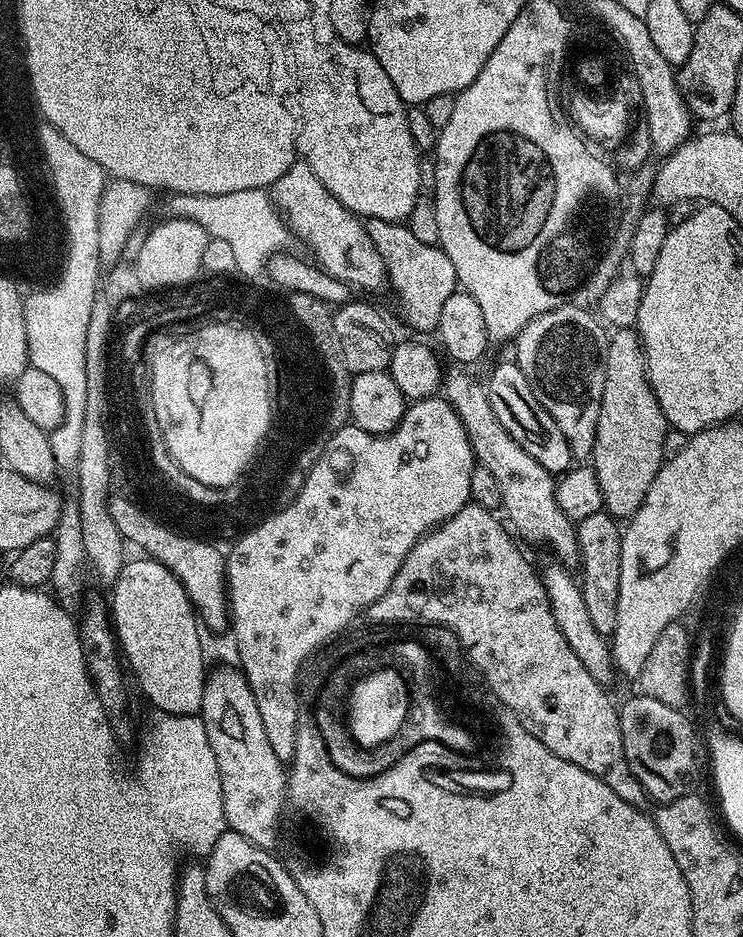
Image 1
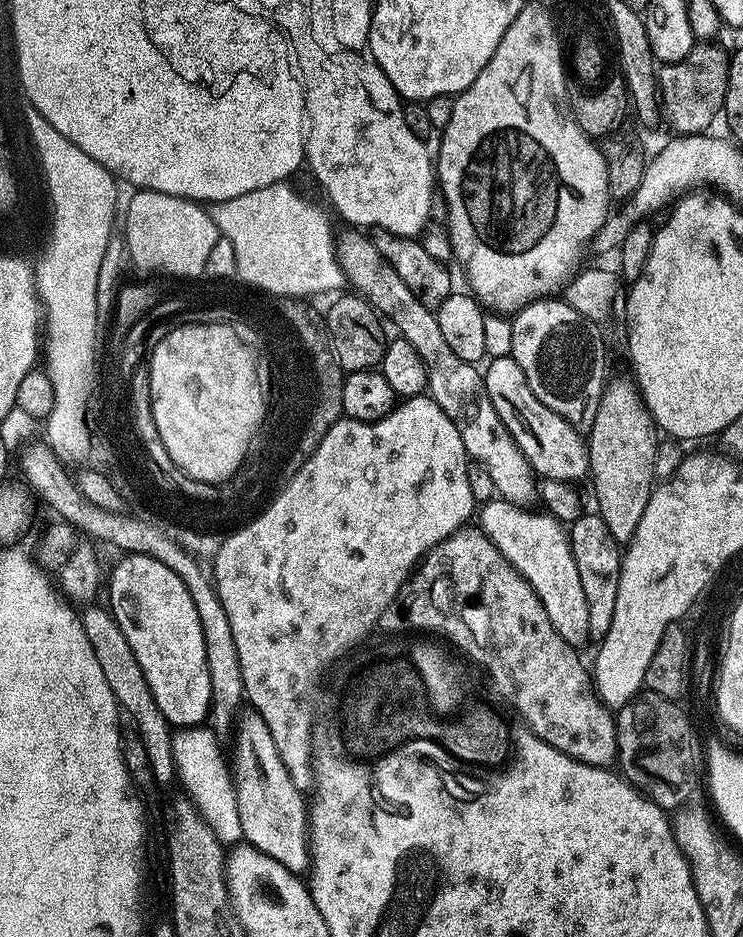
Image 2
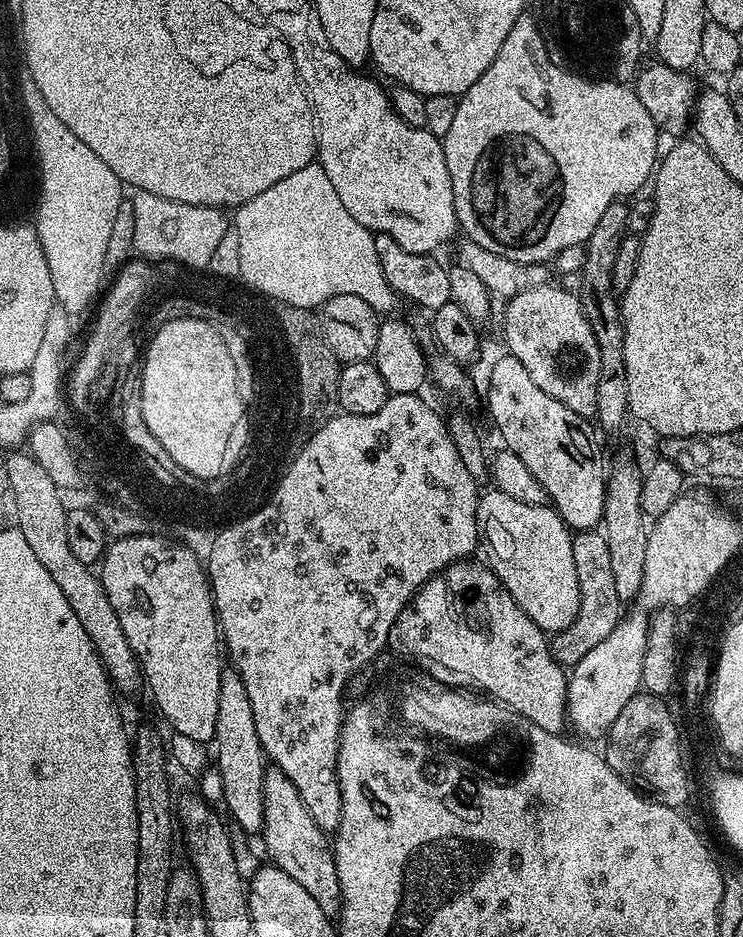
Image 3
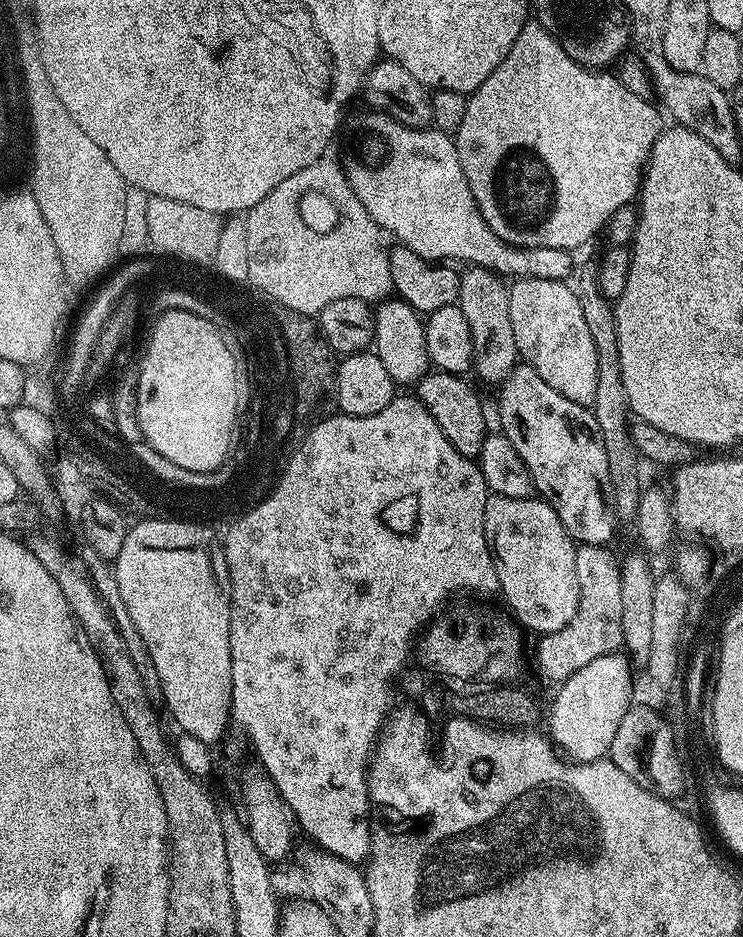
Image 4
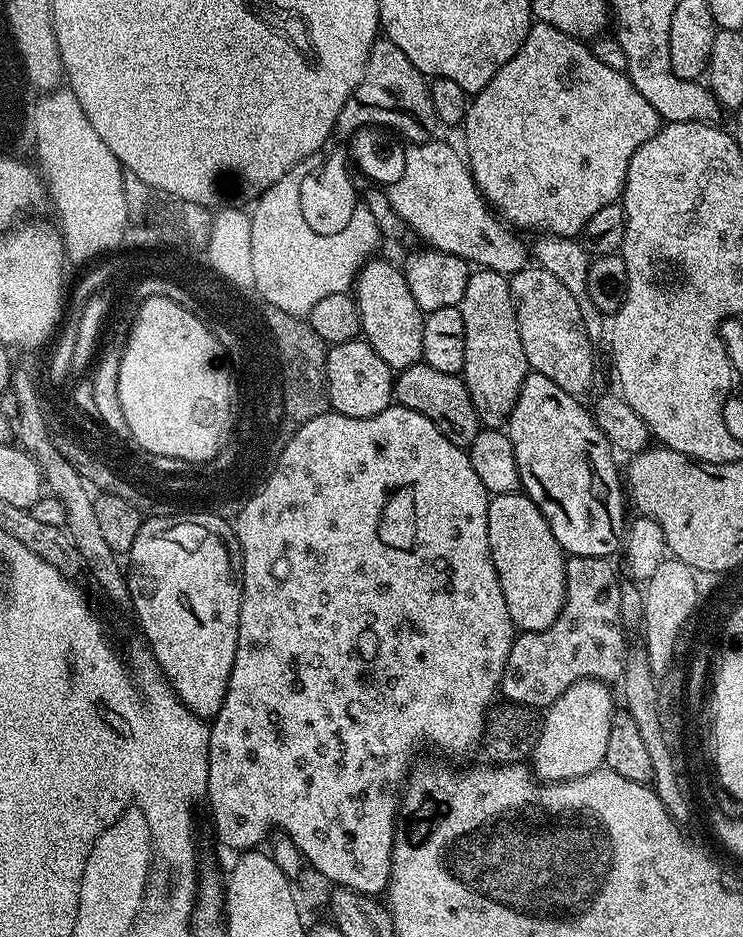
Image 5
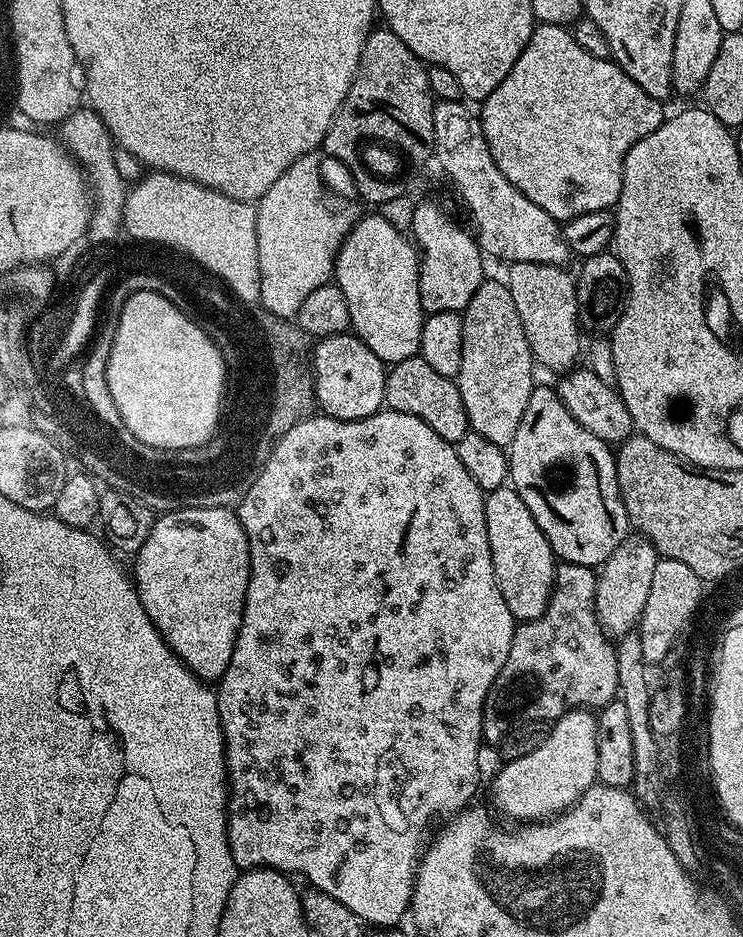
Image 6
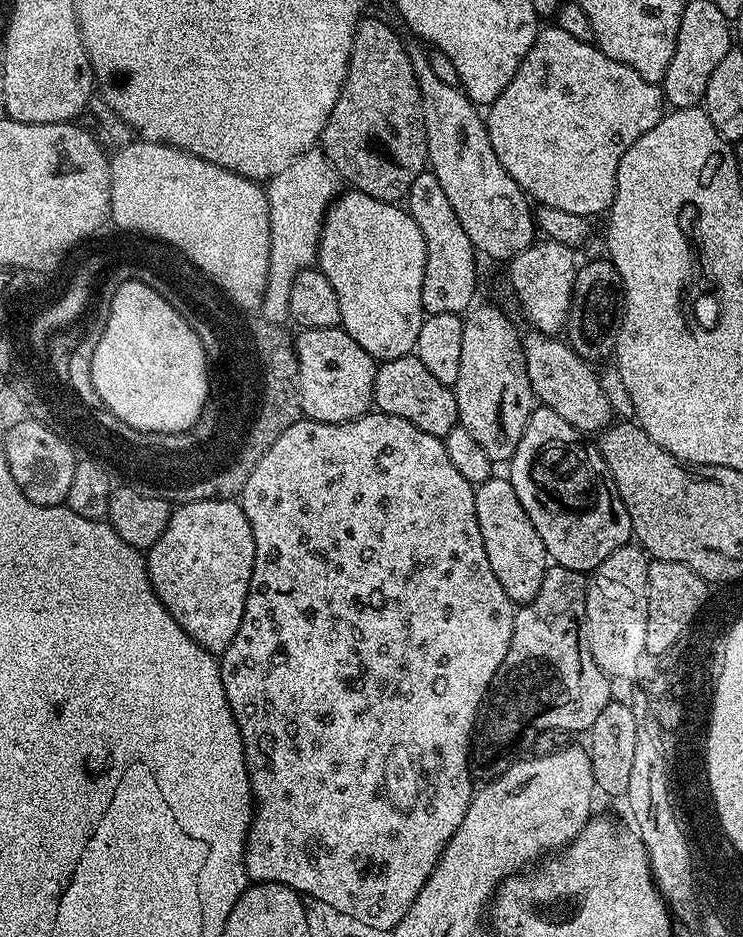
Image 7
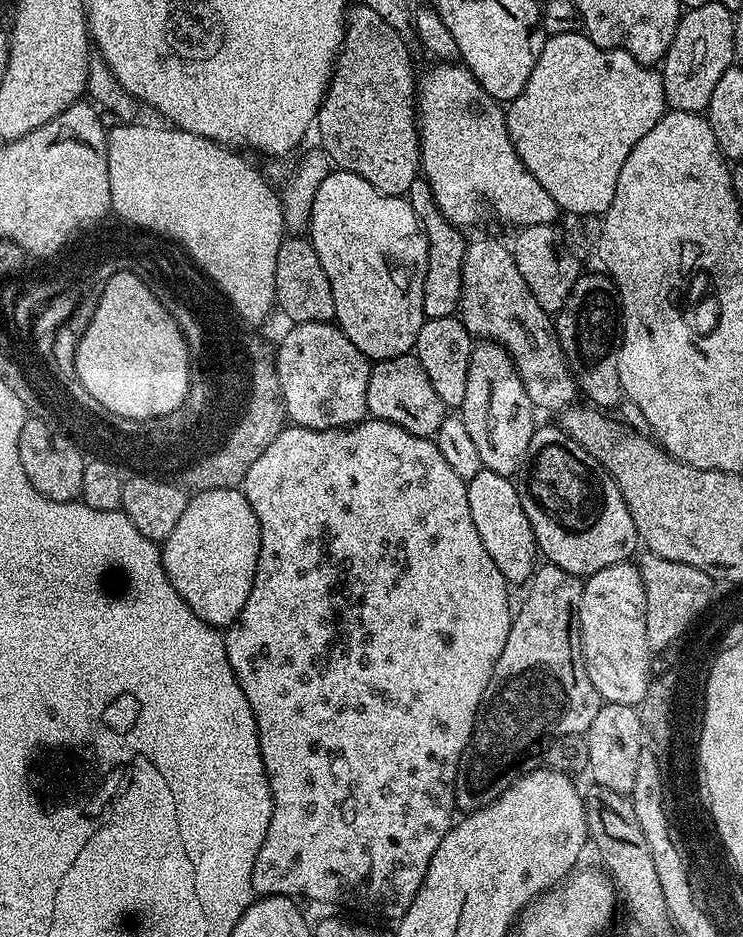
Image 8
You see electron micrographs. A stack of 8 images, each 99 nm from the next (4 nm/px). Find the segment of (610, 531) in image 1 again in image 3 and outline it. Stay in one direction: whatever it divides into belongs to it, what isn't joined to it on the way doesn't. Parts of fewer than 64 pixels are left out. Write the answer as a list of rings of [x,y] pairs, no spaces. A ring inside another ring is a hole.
[[[580,530],[572,537],[574,546],[574,570],[578,570],[578,590],[580,605],[576,620],[570,626],[555,633],[550,647],[556,660],[565,666],[575,666],[598,646],[598,642],[609,637],[621,622],[622,602],[618,598],[618,590],[614,587],[614,570],[610,566],[610,546],[608,539],[600,530]]]

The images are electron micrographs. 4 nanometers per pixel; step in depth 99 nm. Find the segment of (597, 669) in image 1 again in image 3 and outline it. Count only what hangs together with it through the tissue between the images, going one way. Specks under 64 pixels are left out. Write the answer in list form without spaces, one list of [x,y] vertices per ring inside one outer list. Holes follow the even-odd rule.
[[[499,490],[484,492],[476,507],[476,527],[482,533],[482,544],[488,547],[487,563],[494,575],[510,590],[514,602],[526,610],[530,618],[545,634],[555,634],[575,622],[580,605],[578,590],[578,570],[574,570],[573,533],[564,519],[556,513],[555,508],[539,504],[530,506],[526,502],[518,502],[510,498],[510,494],[502,494]]]

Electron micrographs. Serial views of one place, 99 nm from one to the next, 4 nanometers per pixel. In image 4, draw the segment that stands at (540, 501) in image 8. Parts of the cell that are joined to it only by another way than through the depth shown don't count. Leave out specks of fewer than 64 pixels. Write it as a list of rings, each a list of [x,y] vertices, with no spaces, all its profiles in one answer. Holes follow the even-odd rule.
[[[523,362],[516,364],[499,385],[498,391],[500,424],[504,427],[501,428],[502,434],[514,446],[514,450],[518,450],[522,462],[526,462],[539,498],[558,514],[562,526],[574,541],[580,544],[607,545],[608,539],[612,535],[612,539],[617,535],[618,525],[610,482],[610,466],[606,466],[606,446],[602,446],[598,422],[591,408],[584,408],[578,402],[570,402],[570,398],[562,398],[558,390],[546,386],[546,382],[542,382],[542,377]]]

